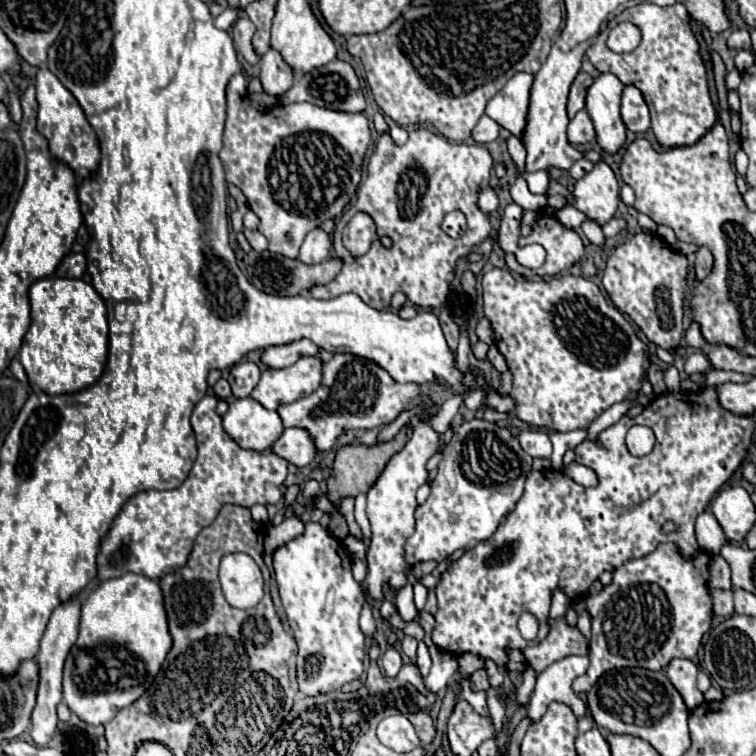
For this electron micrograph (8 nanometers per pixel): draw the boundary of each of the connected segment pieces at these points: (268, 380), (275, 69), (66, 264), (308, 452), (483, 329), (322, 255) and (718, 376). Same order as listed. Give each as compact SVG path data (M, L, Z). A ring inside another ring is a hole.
M304 356L296 364L282 370L266 368L250 396L264 408L278 410L280 404L296 402L298 398L312 394L320 386L320 370L322 362L314 356Z
M270 48L264 56L260 56L260 82L266 94L278 98L286 90L290 90L294 80L294 72L282 60L282 56Z
M68 254L58 270L56 270L56 276L62 276L62 278L82 278L86 272L86 256L84 254Z
M286 428L284 434L274 442L272 450L298 468L310 464L318 452L310 432L302 428Z
M482 318L482 320L478 322L478 326L476 326L476 334L478 334L478 338L480 338L482 342L486 342L486 344L494 344L494 334L492 334L490 324L488 324L486 318Z
M316 228L306 236L300 248L300 260L306 264L318 264L330 256L330 250L332 250L330 236L324 230Z
M712 370L712 372L706 372L706 386L704 388L712 388L712 386L718 386L718 384L724 384L724 382L748 382L752 376L746 376L746 374L736 374L736 372L724 372L724 370Z

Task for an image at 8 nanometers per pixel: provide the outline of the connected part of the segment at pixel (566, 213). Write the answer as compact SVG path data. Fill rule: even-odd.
M566 206L562 210L558 210L558 222L570 230L578 230L584 222L586 222L586 214L582 214L578 208L574 206Z

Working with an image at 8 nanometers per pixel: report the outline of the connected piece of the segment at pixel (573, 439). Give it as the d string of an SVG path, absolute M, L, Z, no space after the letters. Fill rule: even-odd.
M572 430L572 432L552 432L550 434L550 442L554 446L552 452L552 468L560 470L562 466L562 456L566 454L566 450L574 450L580 442L586 440L586 430Z

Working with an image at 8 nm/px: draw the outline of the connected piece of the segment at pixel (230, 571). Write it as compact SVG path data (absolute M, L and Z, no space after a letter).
M248 554L224 556L219 568L219 581L228 604L234 608L252 608L264 596L260 568Z

